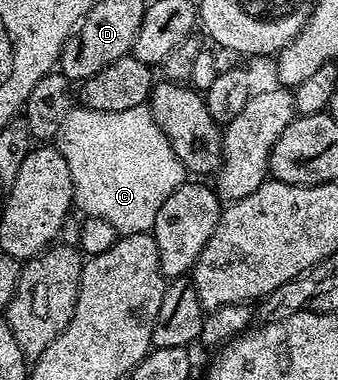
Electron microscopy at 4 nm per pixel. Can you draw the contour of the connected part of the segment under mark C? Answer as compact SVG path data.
M148 104L117 112L73 106L62 118L54 144L70 166L75 207L84 216L106 218L120 236L151 232L162 202L186 183L184 163L154 122Z

